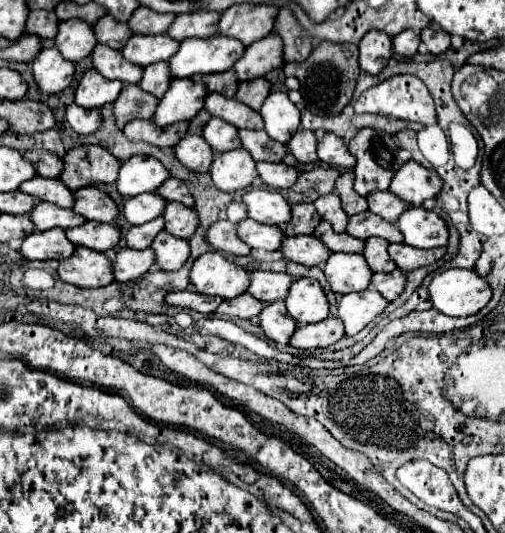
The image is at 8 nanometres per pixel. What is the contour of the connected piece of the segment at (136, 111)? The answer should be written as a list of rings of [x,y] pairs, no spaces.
[[[129,84],[121,90],[119,98],[113,102],[113,118],[115,126],[121,130],[127,122],[141,118],[141,120],[151,120],[151,114],[155,112],[159,100],[155,100],[151,94],[139,90],[139,86]]]

